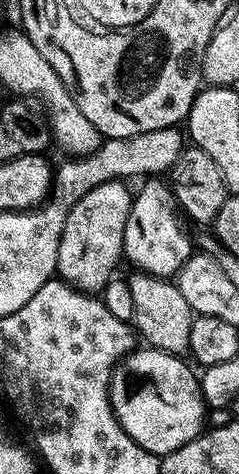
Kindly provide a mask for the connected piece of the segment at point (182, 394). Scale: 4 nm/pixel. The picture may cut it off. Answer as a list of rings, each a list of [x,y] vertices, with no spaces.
[[[137,348],[119,359],[112,372],[112,382],[108,386],[108,399],[112,402],[112,411],[126,436],[130,436],[134,444],[146,448],[146,452],[157,456],[169,454],[190,444],[190,440],[198,437],[206,426],[206,407],[204,397],[200,395],[200,379],[195,373],[192,375],[193,367],[184,361],[183,357],[161,350]]]

